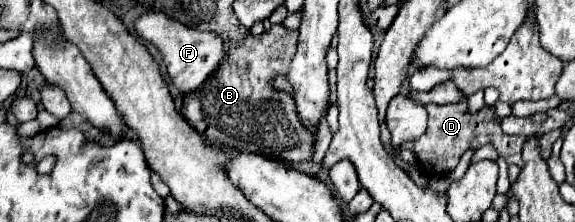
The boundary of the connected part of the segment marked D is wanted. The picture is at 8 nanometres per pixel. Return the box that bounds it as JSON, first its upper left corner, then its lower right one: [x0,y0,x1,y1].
[401,98,525,176]

